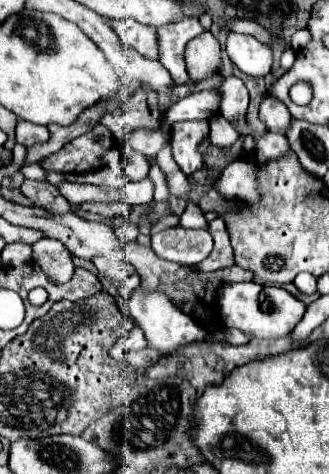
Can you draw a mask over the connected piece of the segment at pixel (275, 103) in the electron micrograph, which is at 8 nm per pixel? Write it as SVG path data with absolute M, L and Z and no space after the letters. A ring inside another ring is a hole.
M266 95L266 99L262 99L260 103L260 119L264 121L266 129L270 131L278 131L284 133L286 131L286 123L290 123L290 113L286 109L286 105L270 95Z

